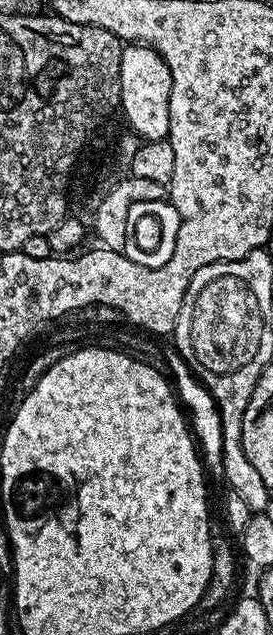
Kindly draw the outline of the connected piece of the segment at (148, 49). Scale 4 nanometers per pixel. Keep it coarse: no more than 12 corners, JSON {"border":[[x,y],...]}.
{"border":[[126,45],[120,113],[136,137],[168,139],[171,68],[152,46]]}

